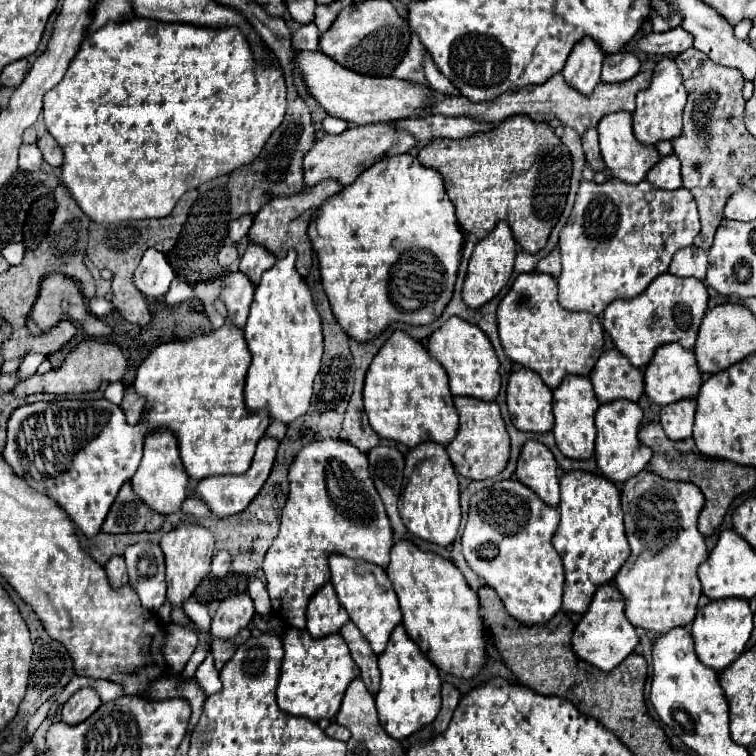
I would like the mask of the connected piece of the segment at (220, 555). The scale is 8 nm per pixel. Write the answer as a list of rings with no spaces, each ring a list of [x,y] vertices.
[[[221,550],[213,556],[213,564],[211,564],[211,574],[215,578],[223,578],[229,572],[229,564],[231,564],[231,556],[227,550]]]

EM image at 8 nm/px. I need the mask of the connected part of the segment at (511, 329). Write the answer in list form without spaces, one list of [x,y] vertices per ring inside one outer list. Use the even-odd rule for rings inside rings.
[[[541,272],[519,274],[497,308],[503,352],[517,364],[537,372],[553,390],[567,374],[589,376],[603,348],[603,326],[589,312],[569,312],[557,302],[557,280]]]

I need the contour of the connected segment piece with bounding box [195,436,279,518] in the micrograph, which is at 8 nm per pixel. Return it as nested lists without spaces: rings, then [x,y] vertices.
[[[263,436],[259,440],[259,444],[257,444],[257,450],[255,450],[253,462],[251,462],[251,468],[245,474],[239,474],[239,476],[209,476],[209,478],[201,480],[195,486],[195,496],[201,498],[209,506],[211,514],[217,516],[217,518],[225,518],[225,516],[231,516],[231,514],[239,514],[257,496],[257,492],[261,490],[263,482],[267,480],[267,476],[271,472],[271,466],[273,466],[273,460],[275,460],[275,454],[277,454],[277,446],[279,444],[277,444],[275,438]]]

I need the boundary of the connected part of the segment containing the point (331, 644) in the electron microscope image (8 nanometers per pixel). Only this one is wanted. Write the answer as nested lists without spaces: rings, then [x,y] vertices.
[[[287,628],[283,634],[283,660],[277,684],[277,704],[283,712],[303,716],[313,722],[321,718],[333,718],[341,706],[345,688],[359,676],[359,668],[353,662],[345,640],[339,634],[323,638],[309,636],[307,630]]]

